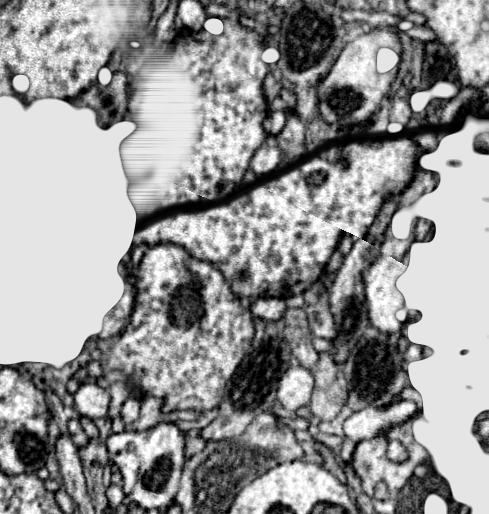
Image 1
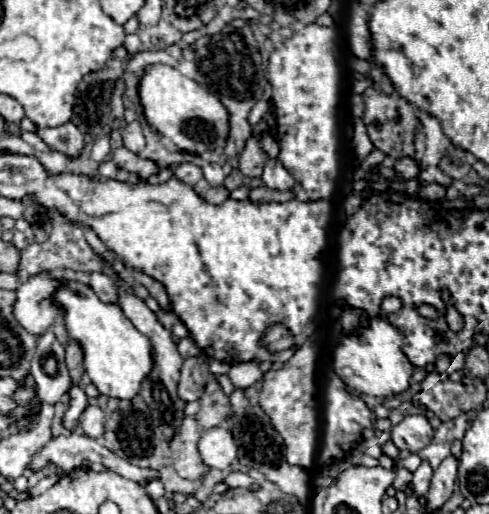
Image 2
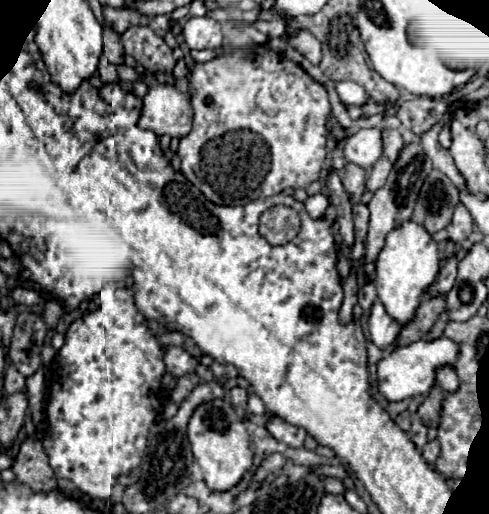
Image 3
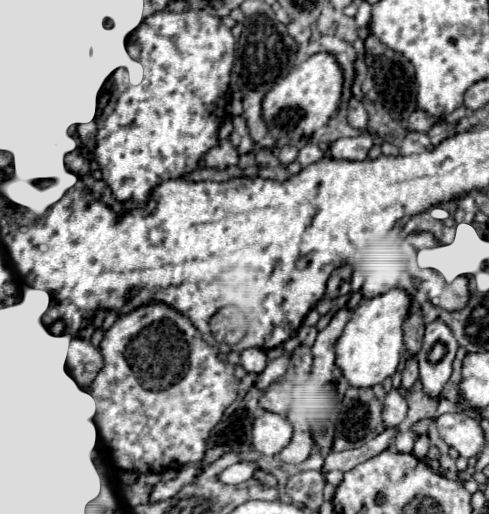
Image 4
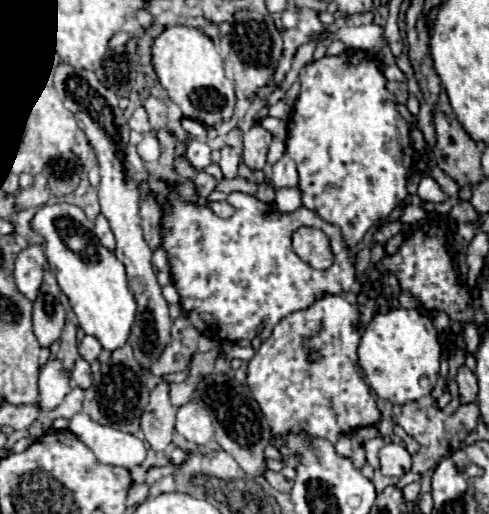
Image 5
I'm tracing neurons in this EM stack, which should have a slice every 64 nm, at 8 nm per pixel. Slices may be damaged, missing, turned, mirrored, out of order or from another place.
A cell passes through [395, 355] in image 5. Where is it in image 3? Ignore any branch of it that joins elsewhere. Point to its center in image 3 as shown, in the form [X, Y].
[165, 110]

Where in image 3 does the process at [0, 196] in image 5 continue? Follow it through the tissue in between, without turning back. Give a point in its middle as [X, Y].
[429, 410]

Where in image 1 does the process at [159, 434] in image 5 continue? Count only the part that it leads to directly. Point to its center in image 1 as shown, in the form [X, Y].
[330, 394]

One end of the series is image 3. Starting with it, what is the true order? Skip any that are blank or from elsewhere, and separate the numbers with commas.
3, 4, 2, 1, 5

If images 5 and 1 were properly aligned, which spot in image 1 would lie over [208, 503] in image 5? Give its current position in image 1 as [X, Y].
[275, 470]

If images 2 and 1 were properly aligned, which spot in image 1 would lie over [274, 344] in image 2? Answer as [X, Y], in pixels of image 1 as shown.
[247, 280]

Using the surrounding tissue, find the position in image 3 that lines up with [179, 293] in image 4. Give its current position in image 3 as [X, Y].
[219, 225]

